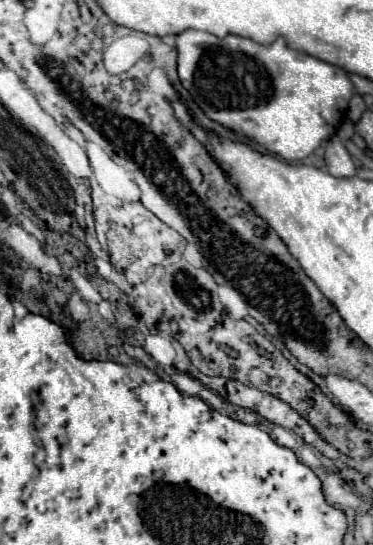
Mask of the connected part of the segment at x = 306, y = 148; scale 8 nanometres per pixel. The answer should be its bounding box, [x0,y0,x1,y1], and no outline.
[176,29,354,163]

